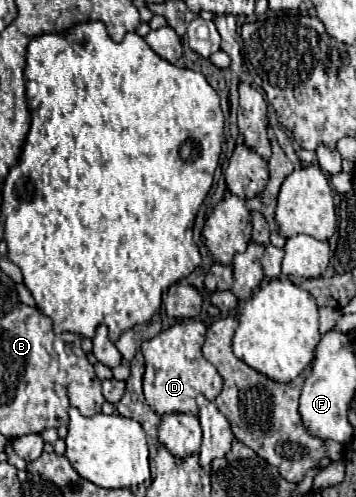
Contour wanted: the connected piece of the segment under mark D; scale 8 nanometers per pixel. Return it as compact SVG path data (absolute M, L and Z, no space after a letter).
M180 321L174 327L158 333L154 339L142 343L146 361L144 397L148 407L162 415L170 413L198 413L196 397L210 395L210 401L222 391L222 377L217 369L202 355L206 327L202 321Z

